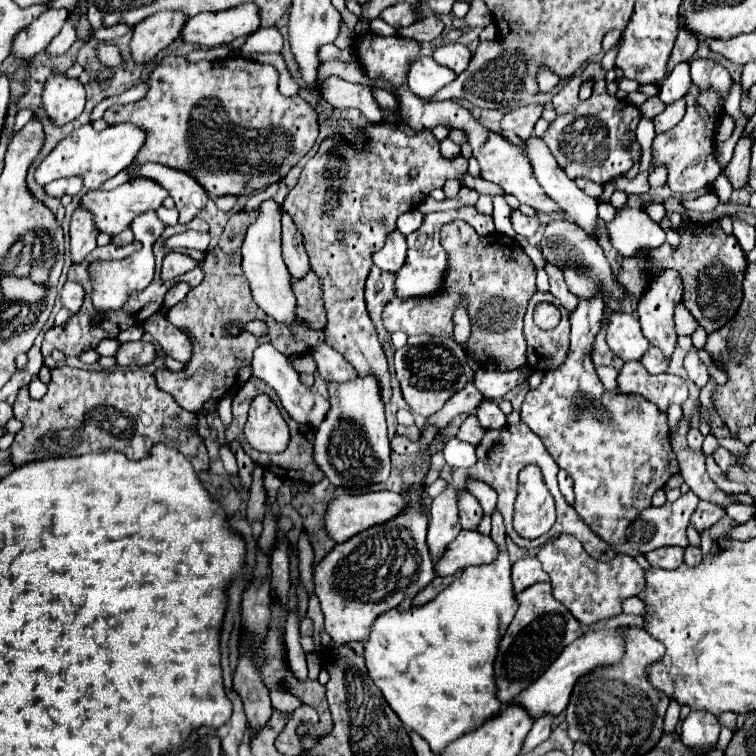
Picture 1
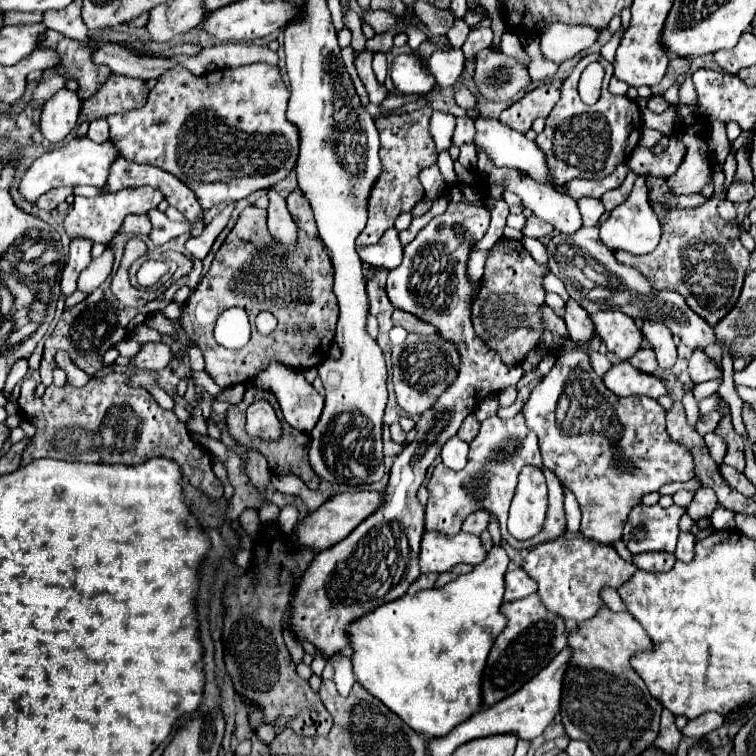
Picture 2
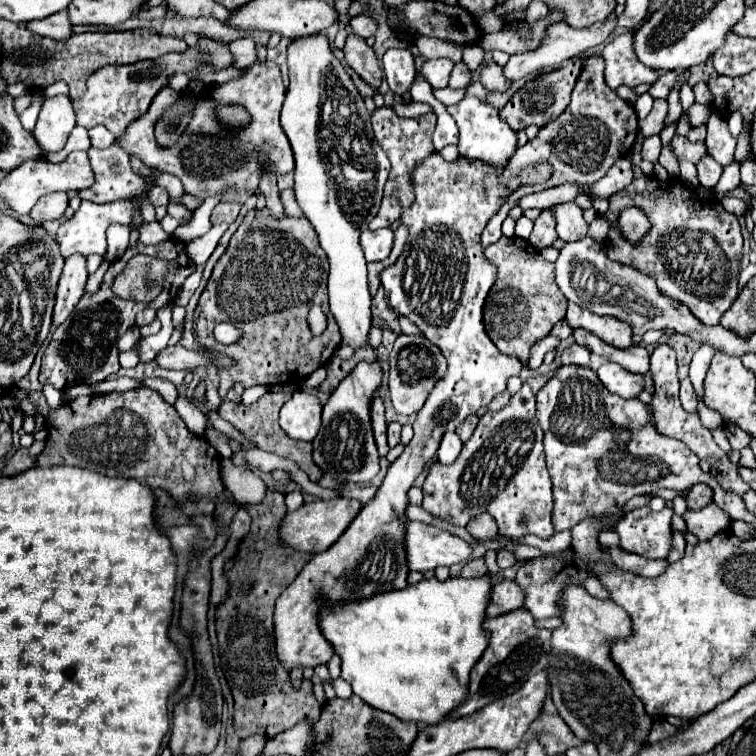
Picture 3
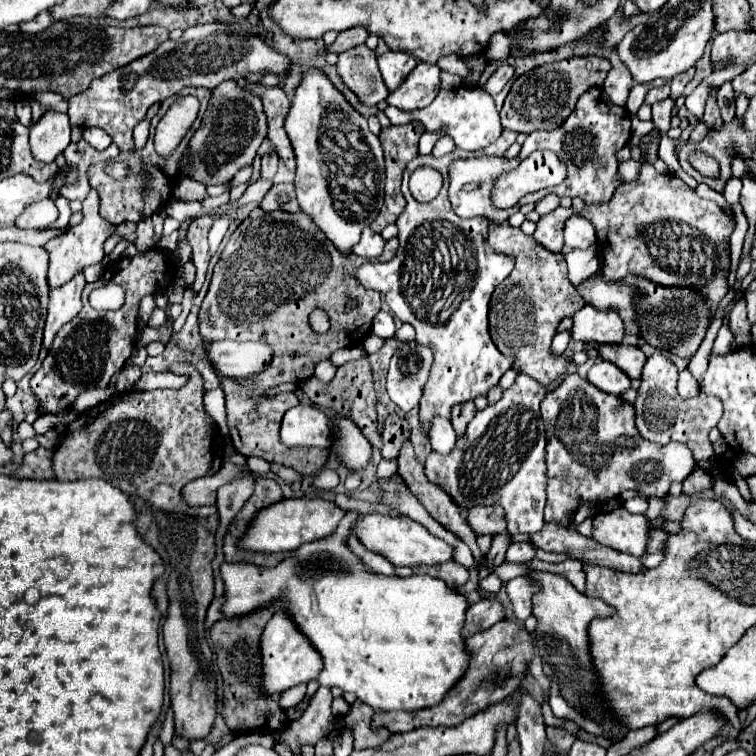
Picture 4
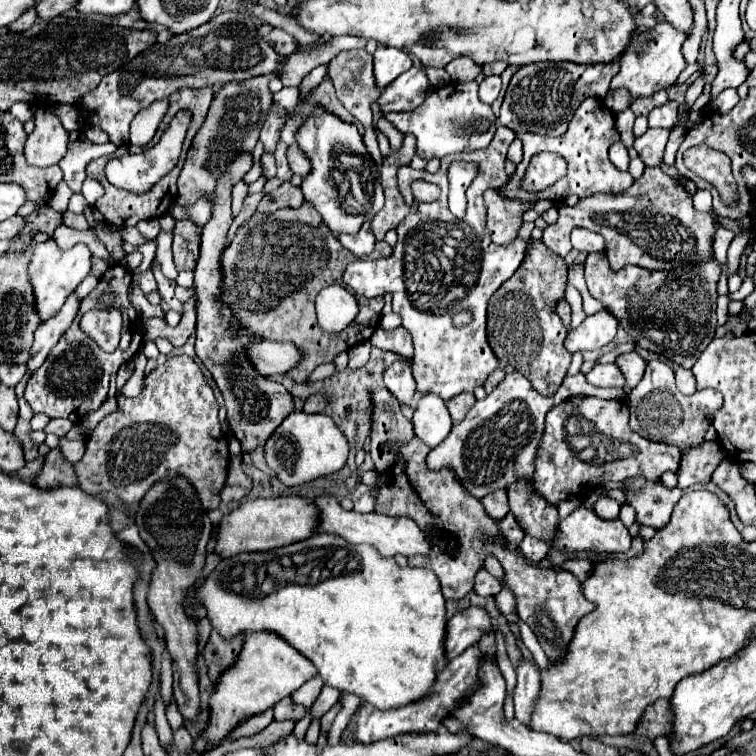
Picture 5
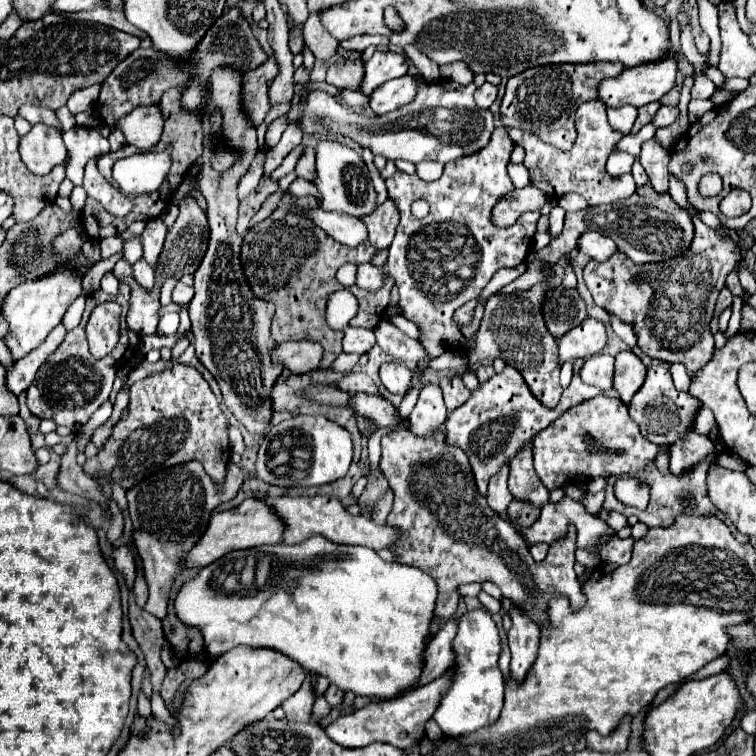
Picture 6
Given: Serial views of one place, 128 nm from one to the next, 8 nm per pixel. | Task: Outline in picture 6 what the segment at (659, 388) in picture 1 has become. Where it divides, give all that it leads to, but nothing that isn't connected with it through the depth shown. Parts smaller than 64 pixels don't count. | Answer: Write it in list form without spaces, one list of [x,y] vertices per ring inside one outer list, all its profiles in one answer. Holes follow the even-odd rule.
[[[596,354],[596,356],[588,358],[580,370],[580,376],[590,386],[610,390],[612,382],[614,382],[614,356]]]

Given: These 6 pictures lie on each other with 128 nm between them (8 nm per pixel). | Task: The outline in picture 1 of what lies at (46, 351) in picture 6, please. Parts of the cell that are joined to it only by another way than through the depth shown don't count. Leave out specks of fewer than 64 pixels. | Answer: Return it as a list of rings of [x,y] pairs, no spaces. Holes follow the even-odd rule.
[[[78,206],[70,218],[70,254],[72,262],[82,262],[86,254],[96,248],[98,228],[94,224],[94,216],[88,208]]]

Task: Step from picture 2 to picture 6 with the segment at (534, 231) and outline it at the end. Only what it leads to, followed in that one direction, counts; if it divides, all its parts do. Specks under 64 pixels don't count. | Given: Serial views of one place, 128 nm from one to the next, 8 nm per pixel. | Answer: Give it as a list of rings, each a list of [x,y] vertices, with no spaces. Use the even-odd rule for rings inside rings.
[[[648,182],[646,186],[636,188],[636,192],[626,200],[618,200],[614,204],[588,206],[588,208],[578,210],[578,212],[566,212],[562,234],[552,238],[546,248],[532,254],[528,258],[528,262],[530,262],[528,272],[524,272],[518,280],[504,286],[500,292],[528,290],[532,284],[538,284],[540,280],[544,280],[540,266],[542,264],[556,264],[560,258],[564,258],[568,252],[572,252],[580,232],[586,232],[586,230],[604,232],[604,236],[608,236],[616,242],[618,252],[626,254],[634,264],[664,262],[670,258],[678,258],[686,252],[686,248],[690,248],[692,238],[694,238],[694,224],[692,224],[692,216],[688,214],[688,210],[678,206],[668,192],[658,194],[652,188],[652,184]]]

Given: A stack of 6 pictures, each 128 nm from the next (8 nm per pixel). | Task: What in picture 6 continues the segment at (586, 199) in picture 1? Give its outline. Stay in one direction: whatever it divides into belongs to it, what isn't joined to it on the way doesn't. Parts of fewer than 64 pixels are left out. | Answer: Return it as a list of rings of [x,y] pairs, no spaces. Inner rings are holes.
[[[418,76],[418,80],[420,88],[416,100],[384,116],[366,118],[362,114],[346,110],[328,92],[312,92],[306,106],[292,108],[290,122],[302,116],[304,132],[350,136],[360,142],[360,146],[368,146],[374,154],[382,154],[386,160],[408,160],[412,164],[424,160],[446,164],[450,160],[478,152],[490,142],[494,120],[490,110],[482,110],[474,104],[476,84],[460,86],[452,80],[426,82],[422,76]]]

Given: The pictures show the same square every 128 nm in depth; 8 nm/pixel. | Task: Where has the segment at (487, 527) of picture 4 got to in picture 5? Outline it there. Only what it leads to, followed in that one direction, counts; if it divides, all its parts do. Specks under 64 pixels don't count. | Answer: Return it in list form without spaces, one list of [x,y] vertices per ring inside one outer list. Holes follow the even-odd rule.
[[[494,492],[492,496],[486,496],[486,498],[482,500],[482,506],[484,506],[486,514],[488,514],[494,522],[500,522],[500,520],[510,512],[506,492]]]

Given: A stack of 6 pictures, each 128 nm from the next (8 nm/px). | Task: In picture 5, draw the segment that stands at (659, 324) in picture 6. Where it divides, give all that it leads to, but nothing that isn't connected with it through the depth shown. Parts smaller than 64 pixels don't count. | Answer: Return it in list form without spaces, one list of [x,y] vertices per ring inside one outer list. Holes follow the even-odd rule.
[[[674,127],[668,139],[665,147],[663,161],[667,165],[675,164],[676,152],[685,137],[685,130],[681,127]],[[594,252],[586,258],[584,274],[592,298],[600,300],[618,318],[628,336],[646,350],[664,354],[684,368],[692,368],[714,338],[716,282],[720,278],[720,266],[716,260],[668,272],[652,272],[638,266],[624,266],[622,272],[612,272],[606,256]]]

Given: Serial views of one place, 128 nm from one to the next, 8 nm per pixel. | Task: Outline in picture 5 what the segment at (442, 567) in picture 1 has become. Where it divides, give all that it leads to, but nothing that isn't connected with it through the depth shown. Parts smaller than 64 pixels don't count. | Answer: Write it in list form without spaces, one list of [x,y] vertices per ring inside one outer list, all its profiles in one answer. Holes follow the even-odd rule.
[[[320,496],[316,498],[316,506],[320,508],[320,532],[332,532],[342,536],[350,544],[370,544],[378,550],[382,558],[394,558],[396,554],[402,554],[406,558],[412,556],[428,556],[432,550],[432,544],[424,536],[424,532],[418,528],[418,524],[408,516],[384,516],[376,512],[358,514],[358,512],[346,512],[338,504],[334,496]]]

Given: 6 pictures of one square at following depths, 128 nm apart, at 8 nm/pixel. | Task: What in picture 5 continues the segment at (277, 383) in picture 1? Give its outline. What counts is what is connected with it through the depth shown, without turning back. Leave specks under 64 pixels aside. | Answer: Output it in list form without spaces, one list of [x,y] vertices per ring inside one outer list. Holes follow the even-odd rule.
[[[292,412],[270,436],[264,452],[268,466],[274,468],[284,486],[300,486],[316,480],[318,476],[328,476],[340,470],[348,458],[348,442],[344,440],[344,434],[338,430],[338,426],[330,420],[330,416]]]

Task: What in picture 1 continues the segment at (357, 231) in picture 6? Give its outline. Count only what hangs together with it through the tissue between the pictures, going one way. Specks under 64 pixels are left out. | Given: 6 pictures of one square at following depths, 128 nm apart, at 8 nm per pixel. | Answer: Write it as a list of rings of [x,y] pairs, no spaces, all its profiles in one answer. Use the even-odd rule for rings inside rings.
[[[394,230],[392,234],[388,234],[388,240],[386,240],[384,248],[374,254],[374,264],[380,266],[386,272],[394,272],[396,274],[404,266],[406,250],[408,250],[408,244],[406,244],[404,234]]]

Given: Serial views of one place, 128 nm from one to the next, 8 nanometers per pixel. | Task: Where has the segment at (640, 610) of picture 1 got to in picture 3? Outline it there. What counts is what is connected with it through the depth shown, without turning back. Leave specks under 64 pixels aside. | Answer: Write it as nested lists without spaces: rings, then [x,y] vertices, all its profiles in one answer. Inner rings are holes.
[[[586,578],[584,580],[584,588],[594,596],[594,598],[602,598],[602,600],[610,600],[608,590],[604,590],[606,586],[598,580],[598,578]]]

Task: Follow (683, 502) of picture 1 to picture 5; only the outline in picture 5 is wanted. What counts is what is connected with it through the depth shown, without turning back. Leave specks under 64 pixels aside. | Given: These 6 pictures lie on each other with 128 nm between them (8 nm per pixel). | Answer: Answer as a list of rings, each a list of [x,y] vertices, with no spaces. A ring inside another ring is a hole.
[[[580,506],[568,518],[560,518],[560,534],[556,538],[556,550],[594,550],[594,552],[628,552],[632,546],[632,536],[620,518],[604,520],[592,510]]]

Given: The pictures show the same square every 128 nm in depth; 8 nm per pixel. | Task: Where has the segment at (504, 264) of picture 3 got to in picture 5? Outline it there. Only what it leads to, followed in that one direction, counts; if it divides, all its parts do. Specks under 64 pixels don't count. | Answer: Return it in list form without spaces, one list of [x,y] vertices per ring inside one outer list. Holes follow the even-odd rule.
[[[496,190],[484,192],[486,204],[486,227],[492,242],[497,245],[507,245],[518,238],[518,230],[522,226],[522,212],[528,210],[530,204],[520,202],[506,202],[498,196]],[[528,240],[526,258],[516,274],[506,280],[488,304],[488,342],[502,366],[514,366],[532,386],[550,396],[562,384],[570,366],[572,354],[564,348],[566,326],[562,324],[556,306],[566,294],[568,264],[562,256],[550,252],[542,240]]]

